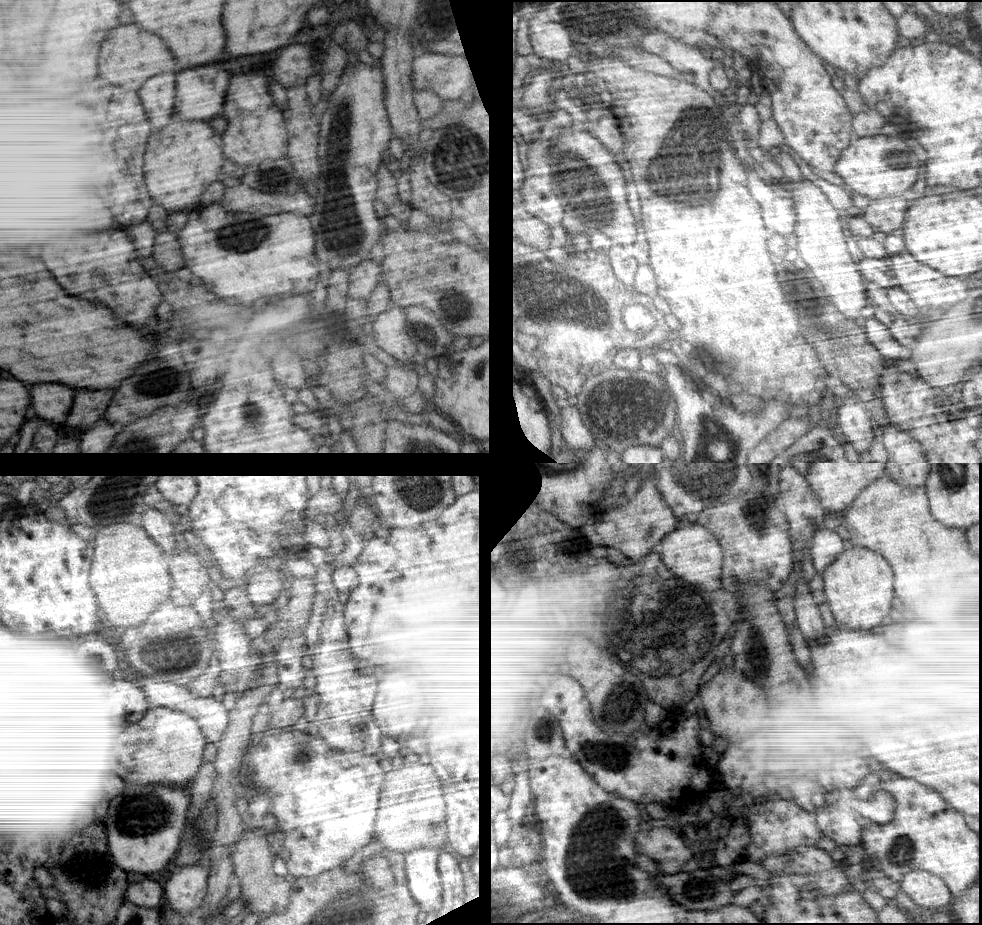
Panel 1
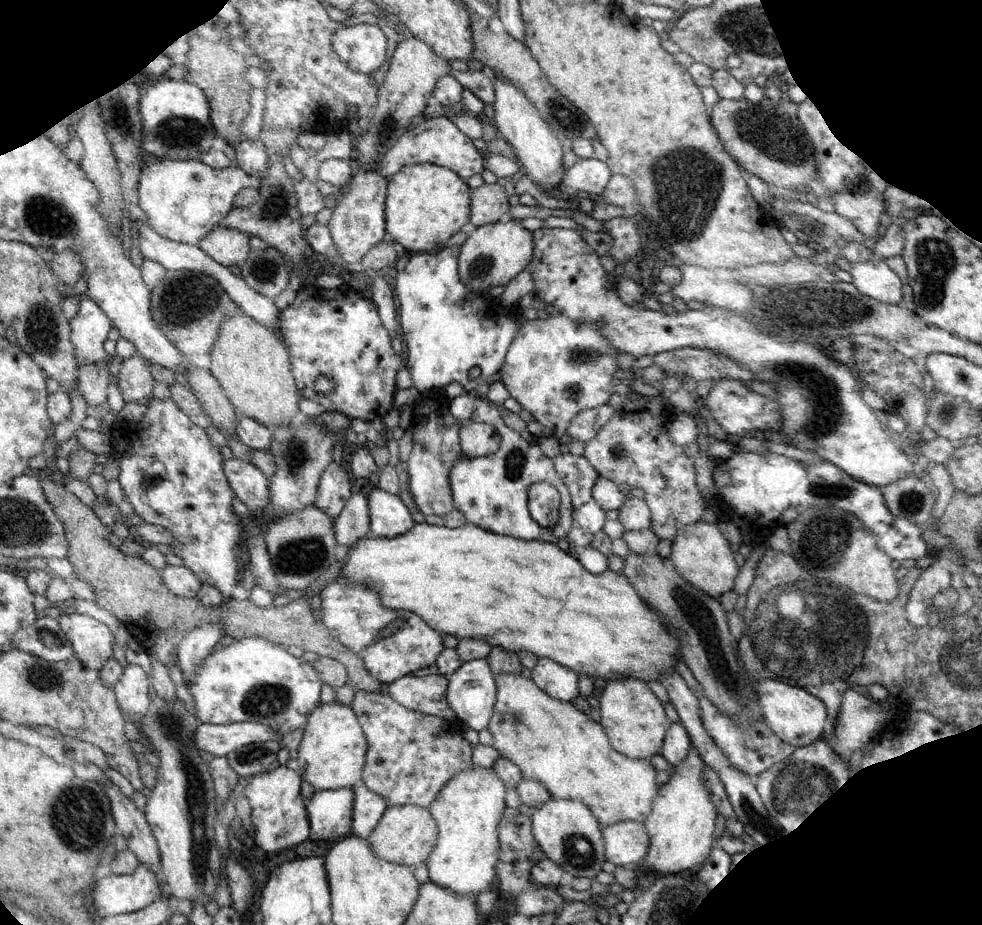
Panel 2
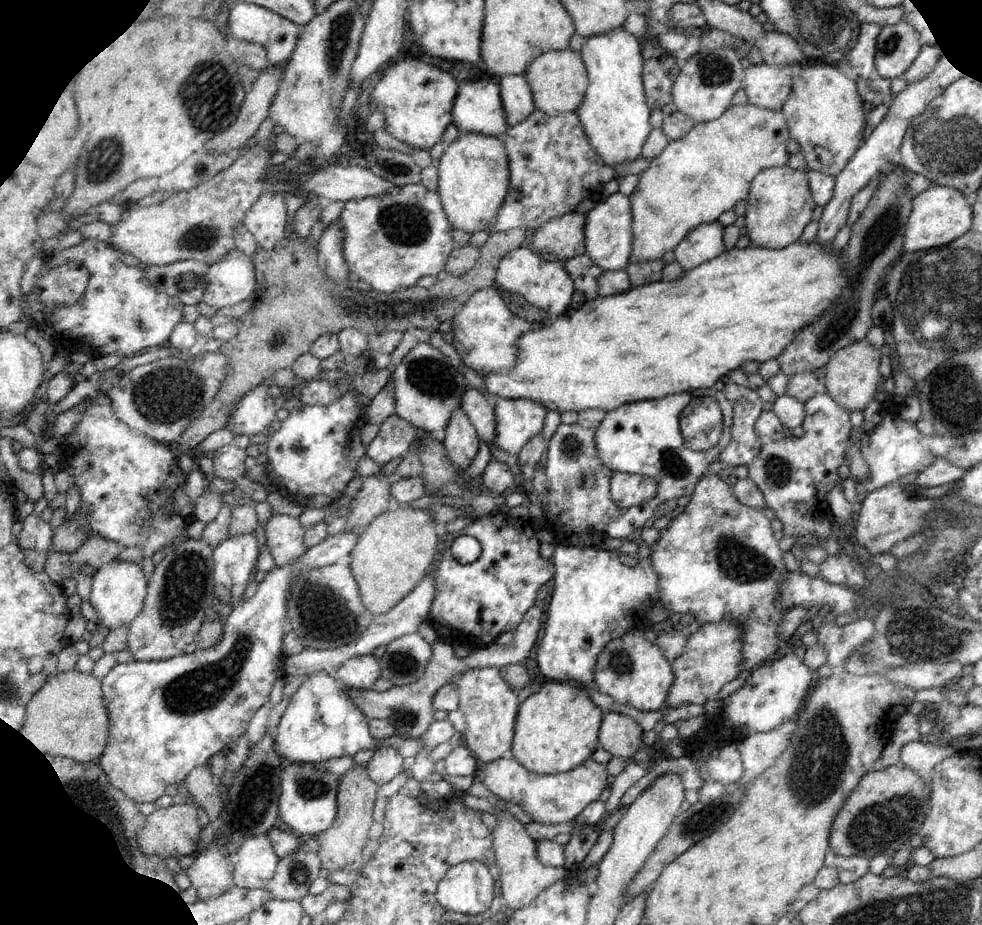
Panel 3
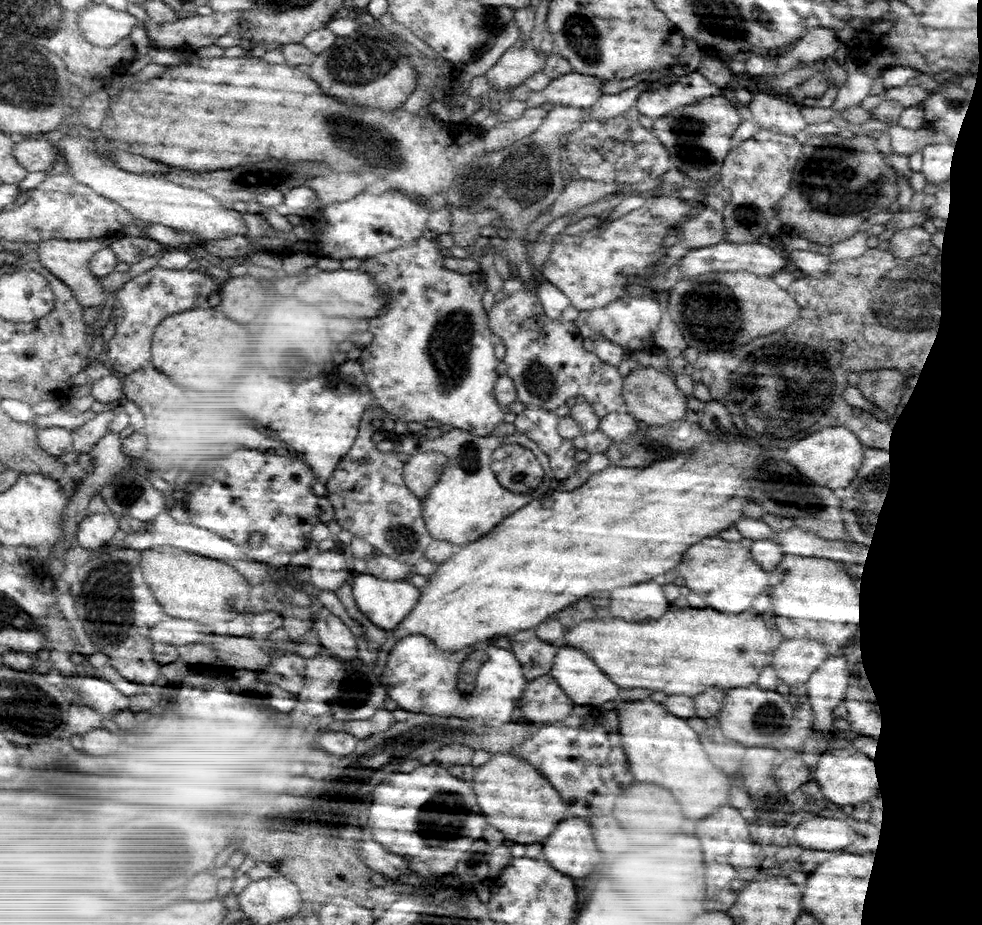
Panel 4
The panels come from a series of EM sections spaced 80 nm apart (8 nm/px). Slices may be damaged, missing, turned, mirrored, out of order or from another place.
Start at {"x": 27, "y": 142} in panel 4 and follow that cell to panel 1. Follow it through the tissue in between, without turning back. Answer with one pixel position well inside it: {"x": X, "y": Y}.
{"x": 856, "y": 427}

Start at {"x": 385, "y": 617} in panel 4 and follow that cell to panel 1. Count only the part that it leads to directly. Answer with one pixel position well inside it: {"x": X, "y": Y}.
{"x": 48, "y": 402}

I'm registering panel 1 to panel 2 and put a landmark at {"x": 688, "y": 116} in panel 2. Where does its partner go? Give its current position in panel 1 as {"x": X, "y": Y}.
{"x": 664, "y": 241}

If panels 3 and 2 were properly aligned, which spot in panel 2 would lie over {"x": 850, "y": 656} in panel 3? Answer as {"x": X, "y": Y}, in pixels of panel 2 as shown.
{"x": 714, "y": 279}

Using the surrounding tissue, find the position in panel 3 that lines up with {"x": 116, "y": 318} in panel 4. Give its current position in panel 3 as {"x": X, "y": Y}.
{"x": 518, "y": 808}

